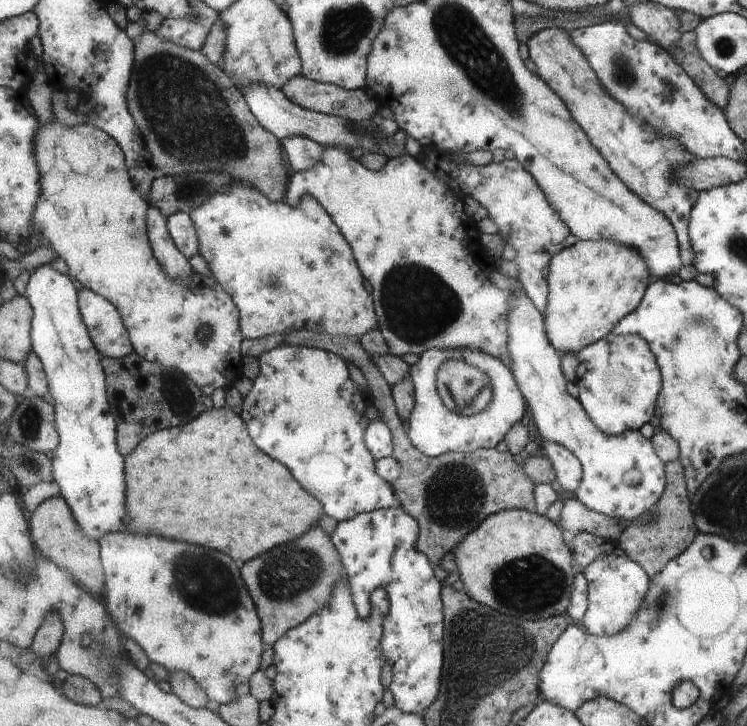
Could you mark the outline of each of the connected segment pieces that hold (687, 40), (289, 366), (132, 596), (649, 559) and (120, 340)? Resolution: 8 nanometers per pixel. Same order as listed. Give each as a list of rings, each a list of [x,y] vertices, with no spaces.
[[[694,31],[685,32],[672,52],[673,59],[694,81],[699,91],[714,106],[724,111],[728,104],[730,85],[700,56]]]
[[[284,344],[263,354],[260,364],[259,376],[244,400],[241,414],[250,424],[250,434],[258,440],[258,446],[284,464],[290,464],[294,476],[298,476],[298,480],[302,480],[302,484],[316,494],[325,504],[327,514],[339,523],[352,520],[362,513],[402,507],[401,498],[392,483],[378,472],[378,458],[366,440],[371,421],[364,413],[370,406],[367,398],[372,394],[371,387],[368,384],[364,392],[358,388],[344,357],[321,348]]]
[[[114,534],[114,536],[106,536],[106,540],[102,540],[100,544],[109,588],[105,601],[121,632],[138,642],[152,662],[163,664],[169,671],[186,671],[194,675],[194,678],[201,682],[206,692],[215,701],[218,701],[220,706],[250,694],[250,678],[260,670],[262,660],[264,660],[264,652],[266,652],[269,645],[264,640],[263,620],[257,602],[253,599],[253,593],[250,592],[249,585],[242,578],[242,570],[240,570],[238,562],[232,556],[224,554],[224,552],[218,552],[218,550],[210,552],[210,548],[206,548],[206,546],[196,546],[196,544],[188,544],[188,542],[180,542],[180,540],[170,540],[170,538],[158,536],[158,534]]]
[[[678,459],[665,464],[665,479],[666,486],[653,515],[647,521],[630,523],[628,527],[624,527],[615,541],[630,560],[646,571],[651,581],[671,560],[680,556],[692,544],[698,532],[686,488],[684,469]]]
[[[92,289],[80,292],[81,311],[98,350],[110,358],[126,358],[134,352],[127,324],[120,310],[105,296]]]

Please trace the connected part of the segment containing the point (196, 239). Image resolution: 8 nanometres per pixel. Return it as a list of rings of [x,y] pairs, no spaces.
[[[179,212],[169,218],[169,231],[174,237],[178,248],[193,259],[201,254],[201,238],[195,220],[190,213]]]

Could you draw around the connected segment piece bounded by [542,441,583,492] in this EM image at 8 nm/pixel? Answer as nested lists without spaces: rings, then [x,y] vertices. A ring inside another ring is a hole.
[[[545,441],[542,447],[553,464],[560,486],[564,490],[575,492],[583,477],[583,470],[576,455],[552,441]]]

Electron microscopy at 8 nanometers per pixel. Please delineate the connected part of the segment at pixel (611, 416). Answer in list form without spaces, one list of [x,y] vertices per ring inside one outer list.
[[[610,333],[576,354],[576,380],[582,406],[590,420],[607,435],[640,430],[655,414],[661,372],[649,344],[638,335]]]

